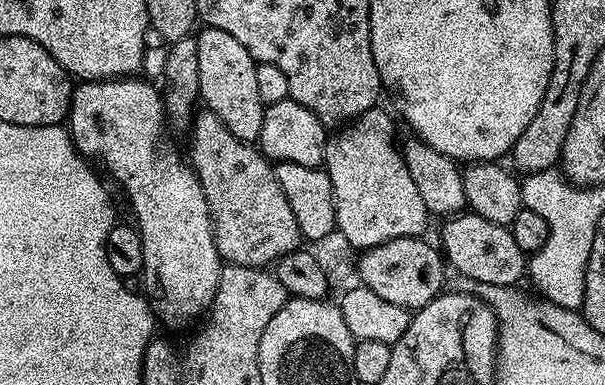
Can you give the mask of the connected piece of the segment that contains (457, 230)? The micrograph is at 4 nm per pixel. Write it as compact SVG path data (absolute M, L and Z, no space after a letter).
M461 211L449 216L448 221L440 229L439 248L452 265L464 277L469 277L476 285L516 285L519 277L526 273L526 254L518 243L514 243L511 228L498 223L490 223L490 219L482 219L482 215L471 211Z

